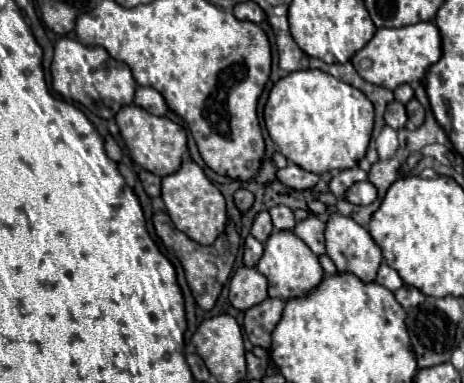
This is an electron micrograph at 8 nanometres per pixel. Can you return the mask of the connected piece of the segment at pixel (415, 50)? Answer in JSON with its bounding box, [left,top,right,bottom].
[352,22,440,90]

